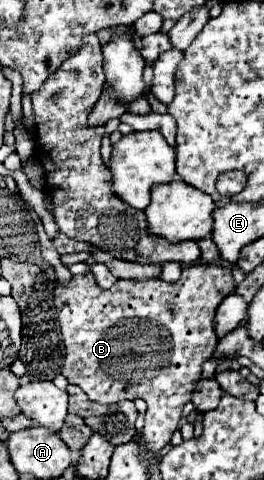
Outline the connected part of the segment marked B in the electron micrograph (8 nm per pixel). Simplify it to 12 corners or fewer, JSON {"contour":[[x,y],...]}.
{"contour":[[230,268],[54,290],[62,374],[170,442]]}

